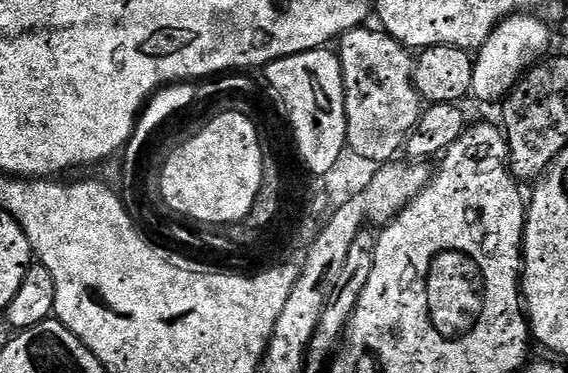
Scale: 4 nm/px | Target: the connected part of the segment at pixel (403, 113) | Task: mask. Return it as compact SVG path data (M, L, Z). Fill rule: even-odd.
M367 28L350 29L337 41L337 52L345 87L347 148L352 149L358 155L363 155L366 159L387 163L398 154L395 153L398 149L400 152L404 148L408 135L415 130L416 123L423 115L425 105L419 92L415 90L415 62L412 50L397 39L390 37L386 31Z

